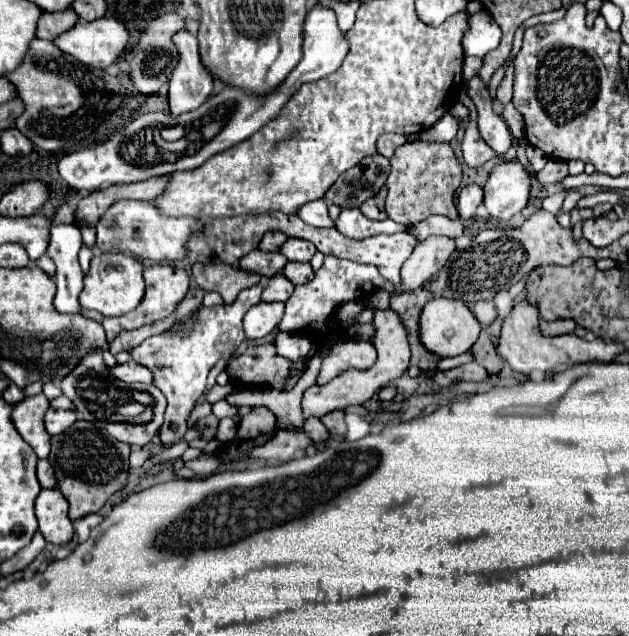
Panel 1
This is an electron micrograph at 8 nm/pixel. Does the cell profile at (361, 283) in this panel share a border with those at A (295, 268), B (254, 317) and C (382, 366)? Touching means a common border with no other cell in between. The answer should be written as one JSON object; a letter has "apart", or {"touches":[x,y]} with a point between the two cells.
{"A":{"touches":[308,282]},"B":{"touches":[283,314]},"C":{"touches":[354,368]}}

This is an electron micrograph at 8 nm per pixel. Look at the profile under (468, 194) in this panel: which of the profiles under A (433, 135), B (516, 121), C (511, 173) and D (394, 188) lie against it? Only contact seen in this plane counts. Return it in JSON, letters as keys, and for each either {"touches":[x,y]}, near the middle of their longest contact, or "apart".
{"A":"apart","B":"apart","C":{"touches":[483,194]},"D":{"touches":[455,203]}}

